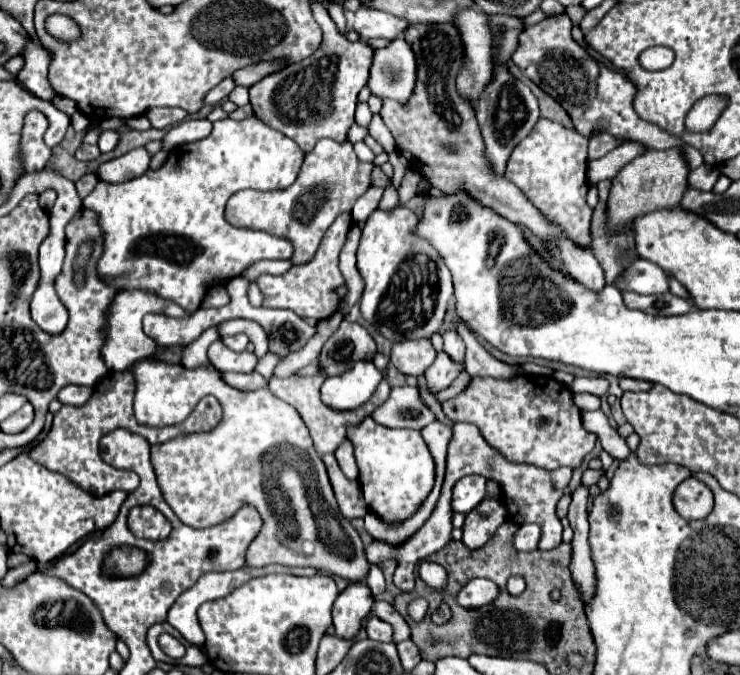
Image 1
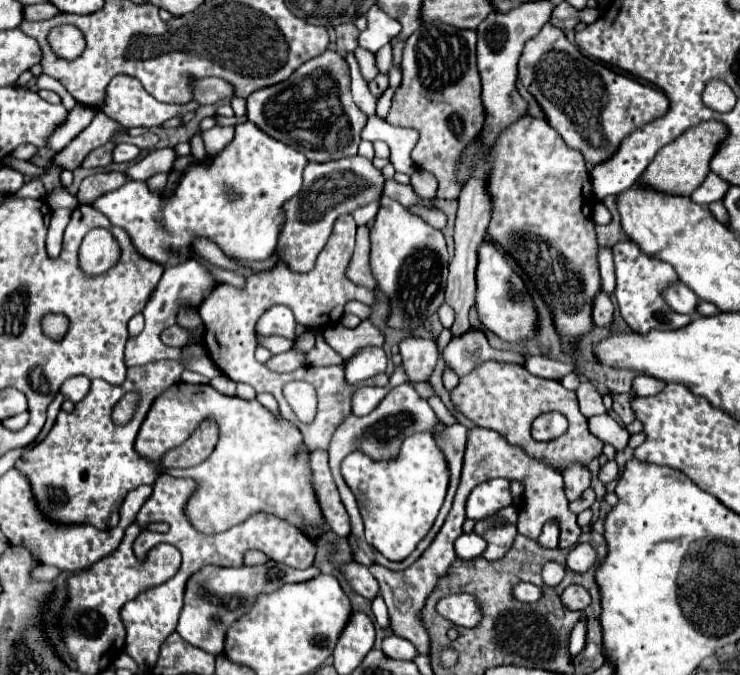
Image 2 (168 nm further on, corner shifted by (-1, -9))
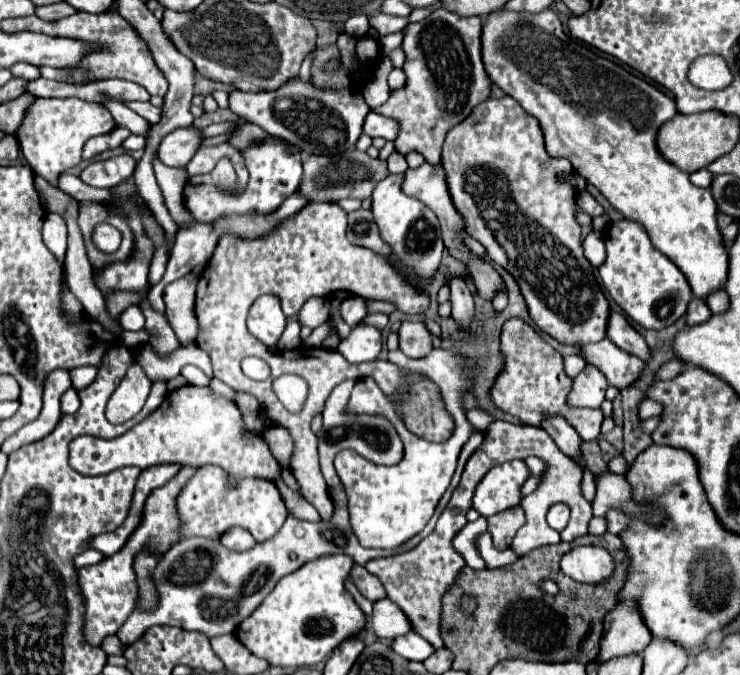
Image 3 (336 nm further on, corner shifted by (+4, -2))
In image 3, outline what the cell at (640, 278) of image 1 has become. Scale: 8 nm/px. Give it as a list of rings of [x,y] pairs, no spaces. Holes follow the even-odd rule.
[[[693,298],[689,302],[689,308],[687,308],[687,324],[689,326],[703,324],[703,322],[707,322],[707,318],[711,318],[711,310],[705,304],[705,300],[703,298]]]

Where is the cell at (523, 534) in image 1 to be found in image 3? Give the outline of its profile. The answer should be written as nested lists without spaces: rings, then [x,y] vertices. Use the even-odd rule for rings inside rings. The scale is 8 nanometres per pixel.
[[[555,504],[551,506],[549,514],[547,514],[547,522],[551,528],[555,530],[563,530],[569,522],[569,506],[567,504]]]

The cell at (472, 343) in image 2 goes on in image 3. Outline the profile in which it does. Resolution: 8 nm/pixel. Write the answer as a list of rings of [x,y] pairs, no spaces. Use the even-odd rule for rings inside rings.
[[[455,276],[451,282],[449,282],[449,288],[451,288],[451,302],[453,302],[453,312],[451,316],[461,322],[463,326],[467,326],[473,318],[473,296],[467,288],[467,282],[465,282],[465,276]]]

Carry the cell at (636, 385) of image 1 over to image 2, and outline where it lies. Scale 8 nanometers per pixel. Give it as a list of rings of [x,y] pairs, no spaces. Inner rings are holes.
[[[638,375],[636,379],[634,379],[634,383],[632,383],[632,389],[634,389],[634,393],[636,395],[640,395],[640,397],[648,397],[648,395],[656,395],[656,393],[660,393],[662,389],[664,389],[664,381],[656,381],[656,379],[652,379],[652,377],[644,377],[644,375]]]

